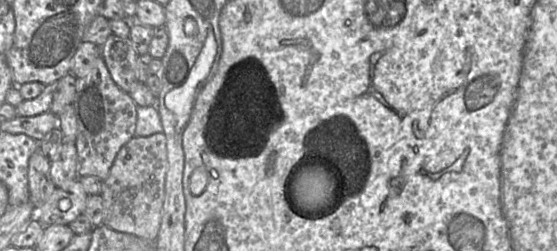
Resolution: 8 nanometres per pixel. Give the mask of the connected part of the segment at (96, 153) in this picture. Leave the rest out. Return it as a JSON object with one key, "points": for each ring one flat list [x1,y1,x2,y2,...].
{"points":[[101,55,94,60,90,74,76,78,75,97,72,104,78,126,77,138,74,141,78,157,78,175,79,177,94,176,103,181,108,177,119,150,135,136,137,105,129,93,121,90,113,81]]}

